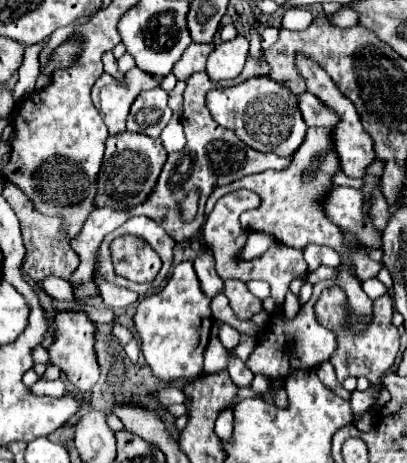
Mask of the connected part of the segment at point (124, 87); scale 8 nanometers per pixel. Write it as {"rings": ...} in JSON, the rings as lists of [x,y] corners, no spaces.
{"rings":[[[140,68],[128,70],[124,74],[124,80],[116,80],[107,73],[98,78],[92,87],[91,98],[94,106],[100,109],[110,136],[126,130],[124,126],[132,100],[136,100],[142,90],[156,86],[160,86],[160,80],[142,72]]]}

